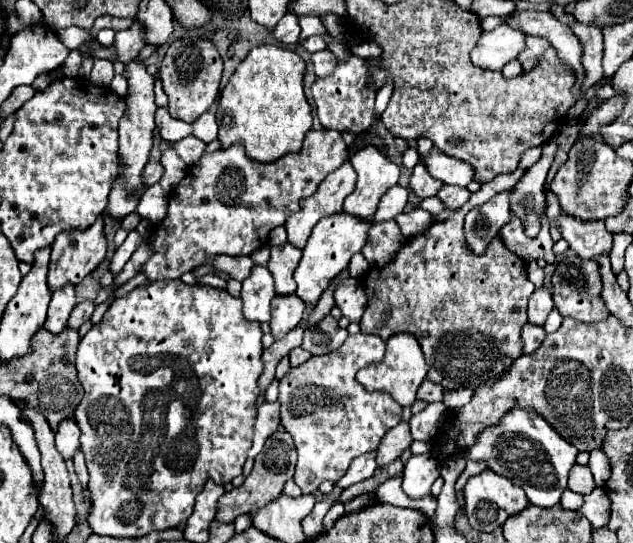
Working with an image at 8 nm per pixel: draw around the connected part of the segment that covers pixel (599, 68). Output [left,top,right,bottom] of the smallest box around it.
[573,23,603,87]

